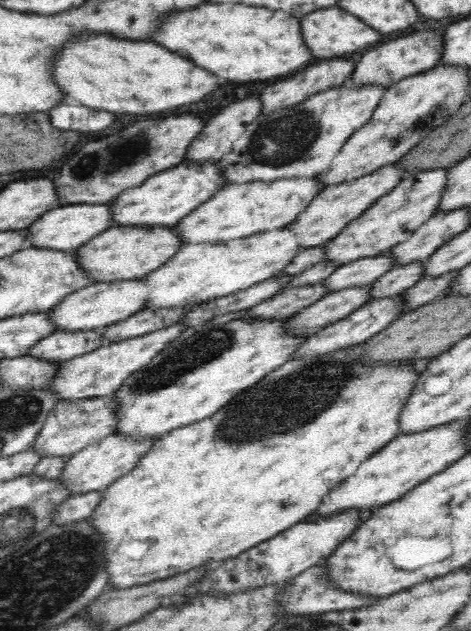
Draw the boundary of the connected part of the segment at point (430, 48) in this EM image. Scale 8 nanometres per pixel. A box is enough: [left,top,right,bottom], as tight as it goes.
[348,28,443,88]

